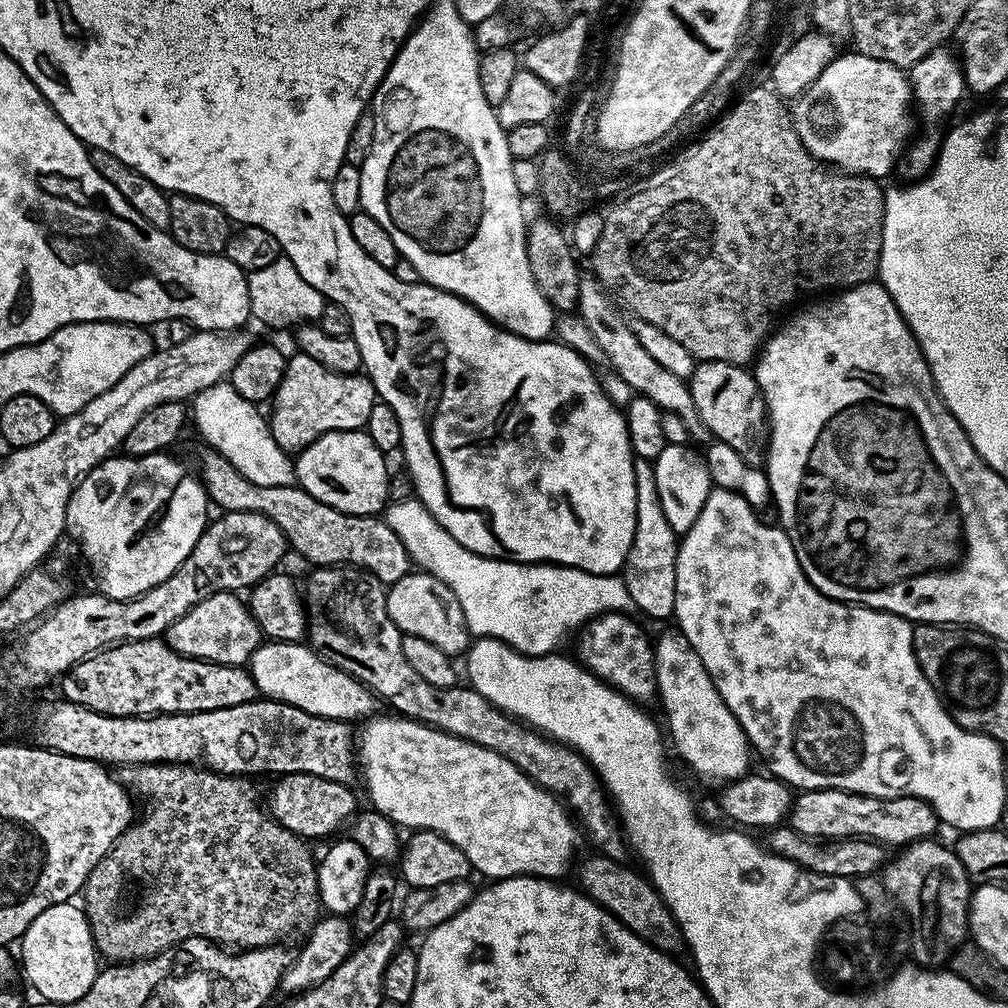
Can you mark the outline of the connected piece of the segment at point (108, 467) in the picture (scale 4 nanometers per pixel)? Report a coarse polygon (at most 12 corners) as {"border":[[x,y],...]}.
{"border":[[120,454],[66,510],[99,591],[166,582],[210,523],[195,475]]}

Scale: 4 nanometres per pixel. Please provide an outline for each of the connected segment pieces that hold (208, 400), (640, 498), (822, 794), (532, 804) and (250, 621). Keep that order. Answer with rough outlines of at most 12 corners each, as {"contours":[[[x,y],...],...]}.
{"contours":[[[231,382],[194,398],[194,424],[254,486],[286,486],[293,457]],[[632,461],[634,542],[622,569],[632,605],[656,620],[676,608],[678,534],[656,471]],[[810,788],[790,826],[817,842],[931,840],[936,812],[893,800]],[[373,715],[375,811],[493,881],[563,877],[578,825],[486,746]],[[219,592],[171,624],[180,656],[244,666],[262,633],[237,593]]]}

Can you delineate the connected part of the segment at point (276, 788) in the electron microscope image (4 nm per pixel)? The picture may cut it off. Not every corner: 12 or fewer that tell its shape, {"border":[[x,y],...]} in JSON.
{"border":[[281,775],[266,800],[286,830],[315,842],[357,815],[349,785]]}

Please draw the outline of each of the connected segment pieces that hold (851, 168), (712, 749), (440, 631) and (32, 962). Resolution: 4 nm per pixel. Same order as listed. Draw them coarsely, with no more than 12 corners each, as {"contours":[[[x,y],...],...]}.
{"contours":[[[849,50],[793,101],[817,160],[884,178],[913,135],[905,69]],[[677,625],[655,639],[658,700],[691,768],[728,783],[752,747]],[[416,570],[391,585],[403,635],[453,658],[469,647],[458,598]],[[48,906],[18,941],[20,968],[67,1006],[100,969],[88,916]]]}

